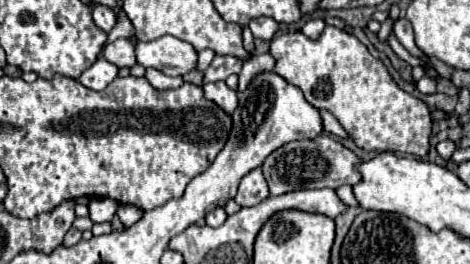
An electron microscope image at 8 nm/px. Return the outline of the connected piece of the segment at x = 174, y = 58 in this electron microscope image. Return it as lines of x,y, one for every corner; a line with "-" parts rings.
163,35
155,41
137,41
135,55
139,65
155,67
165,75
185,75
193,71
197,63
193,45
171,35

